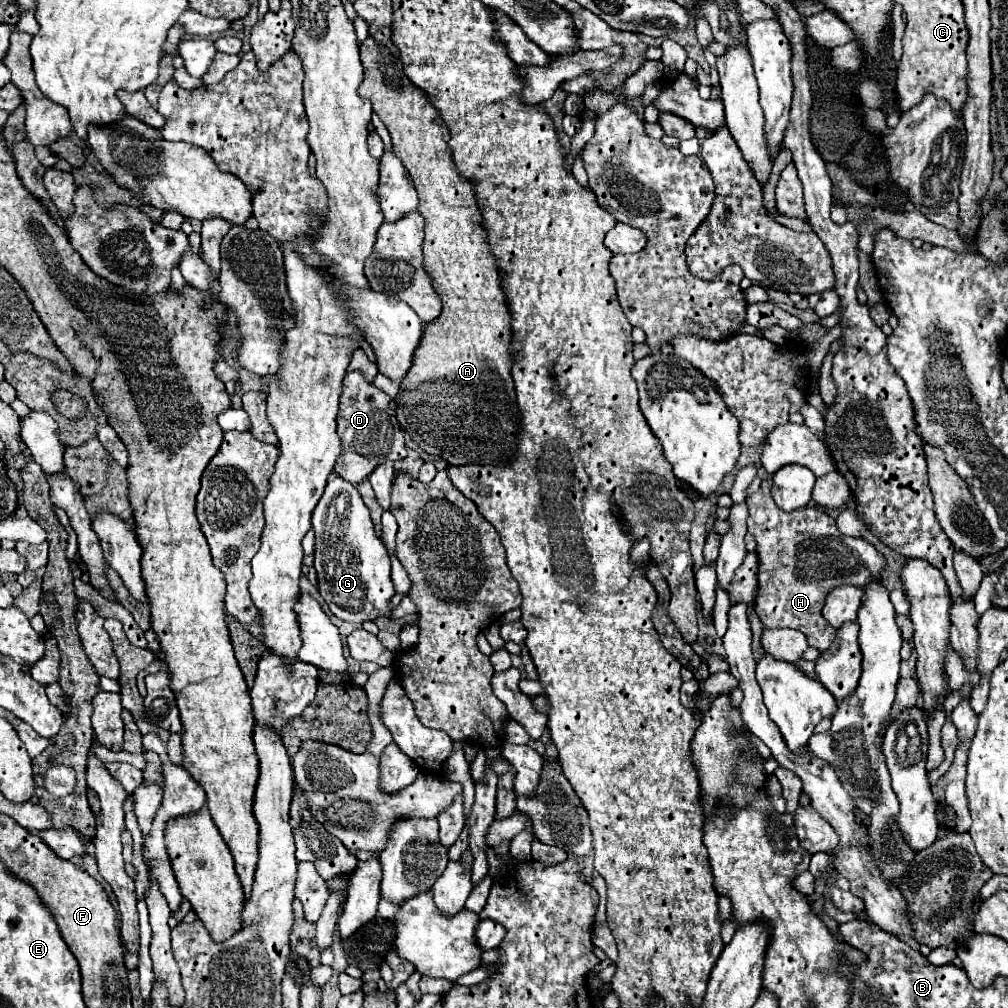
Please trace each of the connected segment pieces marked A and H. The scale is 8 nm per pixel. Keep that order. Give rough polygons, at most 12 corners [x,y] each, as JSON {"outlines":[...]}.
{"outlines":[[[362,42],[442,298],[394,400],[448,464],[512,464],[512,314],[438,108]],[[748,498],[756,614],[820,652],[828,592],[884,580],[886,558],[808,506]]]}

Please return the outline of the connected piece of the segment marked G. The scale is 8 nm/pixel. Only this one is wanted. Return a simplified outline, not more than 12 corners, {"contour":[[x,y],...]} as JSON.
{"contour":[[332,474],[312,518],[318,590],[360,624],[390,616],[388,550]]}

